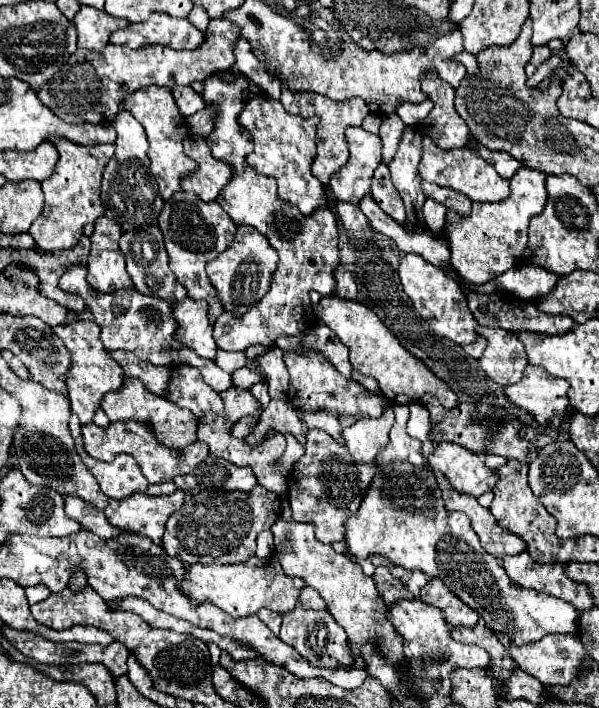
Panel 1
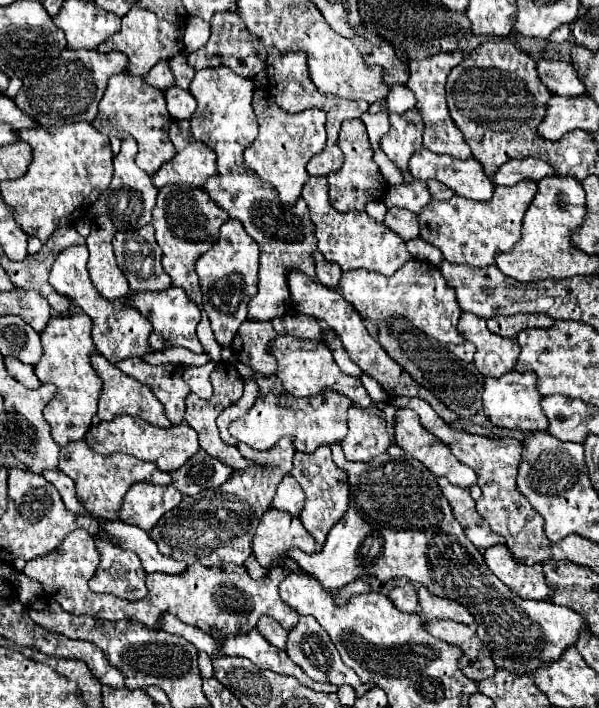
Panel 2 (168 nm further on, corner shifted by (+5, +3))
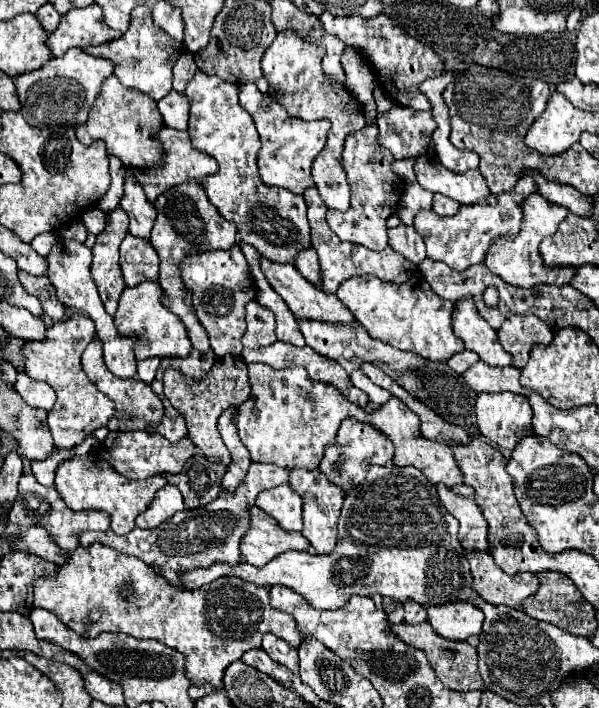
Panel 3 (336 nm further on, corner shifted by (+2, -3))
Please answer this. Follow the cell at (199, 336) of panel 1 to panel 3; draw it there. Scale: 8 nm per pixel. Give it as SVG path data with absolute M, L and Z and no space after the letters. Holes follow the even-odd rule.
M146 280L134 288L124 288L124 292L120 296L114 324L122 336L136 338L136 344L134 344L136 360L146 360L152 356L184 358L190 354L192 344L190 344L190 338L186 336L186 330L182 328L182 320L178 320L178 316L174 316L172 312L166 312L166 308L162 308L160 294L162 292L158 288L158 282Z

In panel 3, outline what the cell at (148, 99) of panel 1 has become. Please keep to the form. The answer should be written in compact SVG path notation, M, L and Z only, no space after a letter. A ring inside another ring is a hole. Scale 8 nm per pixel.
M108 76L102 84L98 100L92 104L86 122L76 126L76 138L84 146L90 146L94 140L104 140L108 154L120 158L124 166L148 168L162 160L162 146L158 144L158 140L150 138L150 132L154 134L160 126L162 116L150 96L142 92L130 92L118 82L116 76Z

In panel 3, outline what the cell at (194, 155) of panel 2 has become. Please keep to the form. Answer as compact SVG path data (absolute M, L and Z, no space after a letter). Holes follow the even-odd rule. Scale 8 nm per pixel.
M162 126L154 138L160 140L162 148L164 148L164 162L156 168L134 168L134 178L136 182L144 188L146 192L146 198L148 202L154 202L162 192L166 192L168 188L176 186L176 184L182 184L186 180L198 180L202 182L206 176L214 174L218 170L218 164L214 158L198 152L192 148L190 144L190 138L188 138L188 132L182 132L182 130L174 130L174 128L168 128L168 126Z

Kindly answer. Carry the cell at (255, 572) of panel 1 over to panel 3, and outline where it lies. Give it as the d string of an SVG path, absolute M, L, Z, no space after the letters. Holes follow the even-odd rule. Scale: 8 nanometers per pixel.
M92 544L90 548L76 548L70 556L70 562L58 568L58 576L54 576L54 580L36 580L33 607L54 612L62 620L62 624L66 624L70 630L74 630L78 636L84 638L92 638L102 632L124 632L138 640L158 640L184 654L186 676L194 686L210 684L214 686L214 690L224 688L222 684L224 670L232 662L240 660L244 652L262 646L264 634L272 632L294 646L302 642L292 616L286 616L284 612L270 608L268 588L264 586L242 582L238 578L218 578L198 590L184 590L180 594L174 592L174 588L166 588L166 584L162 584L162 580L154 576L152 568L148 564L142 564L142 560L138 560L136 556L120 554L104 544ZM122 584L130 584L132 594L122 594L120 592Z

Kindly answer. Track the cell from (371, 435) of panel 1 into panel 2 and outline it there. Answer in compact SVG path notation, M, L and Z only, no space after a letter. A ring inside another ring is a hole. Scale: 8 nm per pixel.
M357 406L349 408L349 432L341 446L345 458L351 462L369 462L373 456L387 450L391 438L385 428L385 420L371 410Z

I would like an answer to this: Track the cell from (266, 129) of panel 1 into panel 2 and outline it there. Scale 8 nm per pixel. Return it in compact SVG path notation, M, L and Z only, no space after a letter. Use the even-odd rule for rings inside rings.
M261 88L253 94L253 110L259 122L259 136L249 148L245 148L245 164L275 186L281 202L295 204L297 198L301 198L303 184L309 180L305 170L307 162L325 146L325 112L311 108L299 114L289 114L275 104L267 90Z

